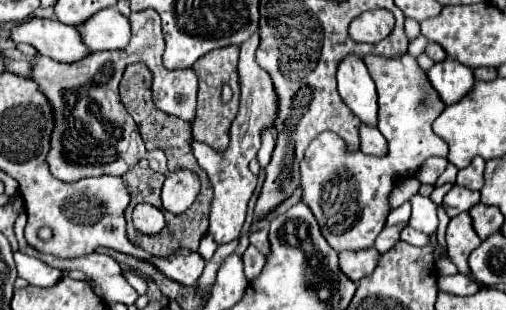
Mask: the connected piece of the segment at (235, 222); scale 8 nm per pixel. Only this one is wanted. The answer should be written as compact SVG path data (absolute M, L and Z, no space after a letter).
M254 34L250 40L246 40L244 46L244 68L242 68L242 52L240 52L240 62L238 62L238 72L240 72L240 86L244 82L244 92L242 92L242 100L240 100L240 110L236 120L232 122L230 128L230 146L226 152L218 154L208 145L194 141L192 143L192 151L200 164L200 168L204 168L208 172L210 184L214 188L214 200L212 200L212 212L209 213L209 229L208 232L214 236L214 240L218 244L226 244L232 242L234 238L238 238L244 218L246 218L246 206L248 200L256 188L258 178L248 170L248 162L252 158L256 158L258 150L260 150L260 138L262 138L262 128L264 126L274 126L276 114L278 114L278 94L274 92L274 84L270 80L270 74L264 72L264 68L260 68L256 64L254 52L260 44L260 36Z

